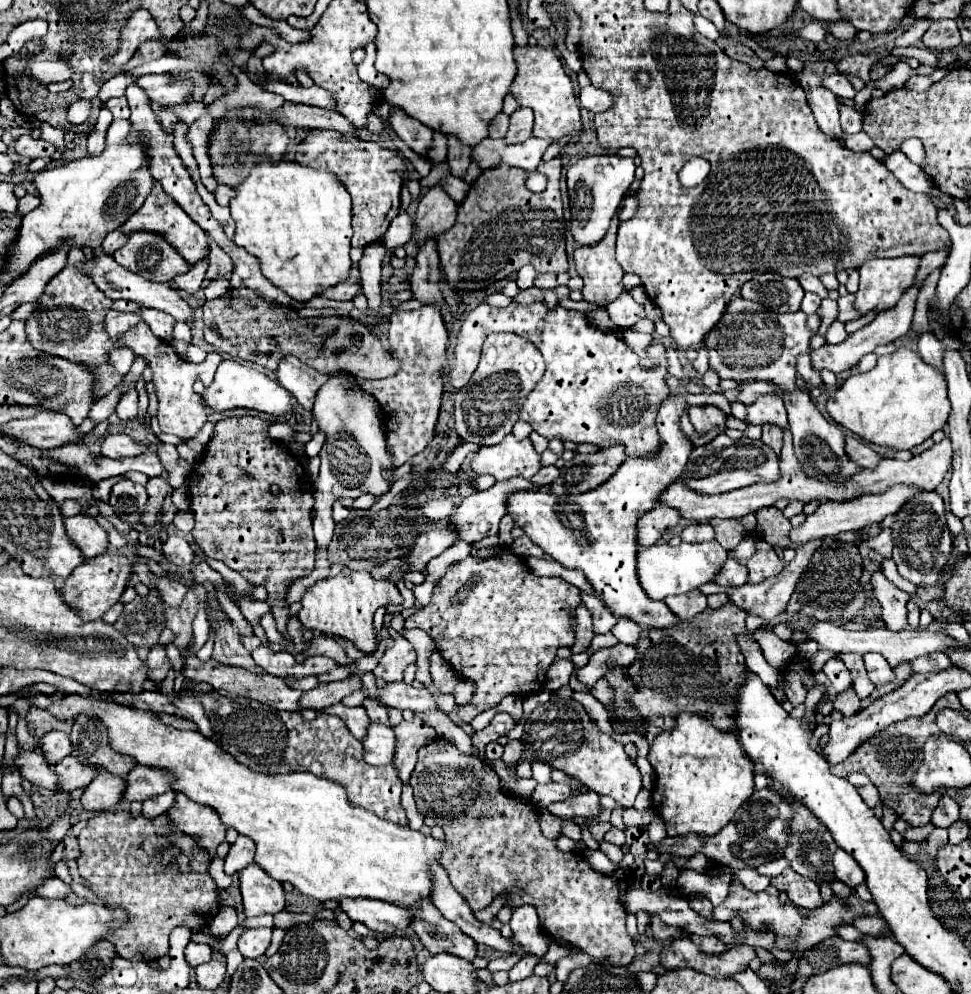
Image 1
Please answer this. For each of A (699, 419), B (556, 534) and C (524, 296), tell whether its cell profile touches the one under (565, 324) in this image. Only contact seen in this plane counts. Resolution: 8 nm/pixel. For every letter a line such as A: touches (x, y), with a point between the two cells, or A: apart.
A: apart
B: touches (656, 431)
C: touches (528, 304)

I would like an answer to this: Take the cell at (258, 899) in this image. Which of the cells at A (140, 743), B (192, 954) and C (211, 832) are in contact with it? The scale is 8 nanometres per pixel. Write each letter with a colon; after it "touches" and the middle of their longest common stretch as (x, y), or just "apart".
A: touches (267, 872)
B: apart
C: apart

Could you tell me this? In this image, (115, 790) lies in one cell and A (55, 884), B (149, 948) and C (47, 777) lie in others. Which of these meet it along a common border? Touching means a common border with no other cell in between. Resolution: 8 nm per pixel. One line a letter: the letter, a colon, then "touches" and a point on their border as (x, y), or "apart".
A: apart
B: touches (105, 810)
C: apart

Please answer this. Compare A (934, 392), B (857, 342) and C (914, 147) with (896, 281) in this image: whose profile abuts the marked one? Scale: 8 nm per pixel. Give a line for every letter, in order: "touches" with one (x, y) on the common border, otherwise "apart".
A: apart
B: touches (899, 298)
C: apart

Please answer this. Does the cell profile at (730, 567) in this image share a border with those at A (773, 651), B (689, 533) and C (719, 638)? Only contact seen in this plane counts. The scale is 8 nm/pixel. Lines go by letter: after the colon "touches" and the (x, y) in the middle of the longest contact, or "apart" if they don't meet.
A: apart
B: apart
C: apart

